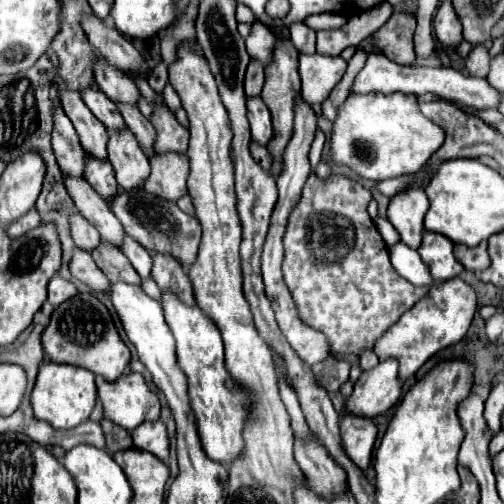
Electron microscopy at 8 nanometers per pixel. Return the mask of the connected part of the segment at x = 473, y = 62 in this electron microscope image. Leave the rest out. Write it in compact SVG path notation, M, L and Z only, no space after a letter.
M474 46L472 52L466 58L466 70L470 76L478 76L478 78L486 78L488 74L488 66L490 66L490 56L488 56L488 48L486 46Z

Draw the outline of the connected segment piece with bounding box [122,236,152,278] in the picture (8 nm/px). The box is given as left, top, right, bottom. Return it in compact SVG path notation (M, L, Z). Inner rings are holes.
M124 236L122 252L126 254L126 258L130 260L130 264L134 266L134 270L136 270L142 278L150 278L150 274L152 274L152 256L148 254L146 248L142 248L134 238Z

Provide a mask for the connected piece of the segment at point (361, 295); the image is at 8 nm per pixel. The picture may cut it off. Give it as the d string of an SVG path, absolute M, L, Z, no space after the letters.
M310 174L304 184L302 198L296 204L296 210L292 208L288 216L288 228L284 234L282 276L292 294L300 320L328 336L332 354L360 356L364 348L374 348L374 342L406 310L410 310L420 298L428 294L428 286L412 286L390 264L388 248L366 210L370 200L372 192L356 180L336 174L320 180L316 174Z

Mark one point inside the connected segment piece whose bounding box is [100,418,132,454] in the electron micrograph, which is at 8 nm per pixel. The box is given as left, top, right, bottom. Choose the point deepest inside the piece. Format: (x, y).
(117, 438)

